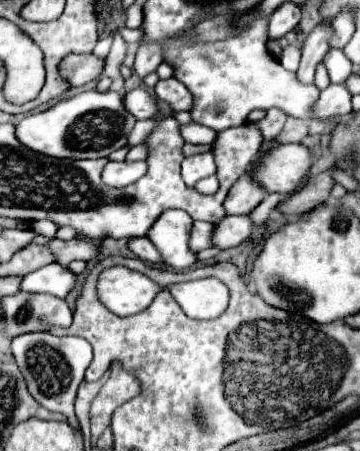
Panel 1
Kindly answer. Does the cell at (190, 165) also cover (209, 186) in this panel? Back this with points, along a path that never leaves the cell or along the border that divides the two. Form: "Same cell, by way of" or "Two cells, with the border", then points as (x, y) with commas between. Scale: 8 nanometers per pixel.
Two cells, with the border (194, 188), (194, 185), (199, 180), (208, 178), (210, 177), (210, 175), (216, 174)

